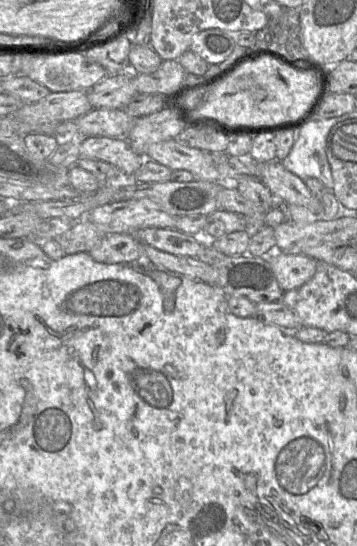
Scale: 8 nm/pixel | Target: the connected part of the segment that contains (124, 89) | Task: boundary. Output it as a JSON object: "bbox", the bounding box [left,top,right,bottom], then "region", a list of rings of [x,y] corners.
{"bbox":[87,64,139,109],"region":[[[129,64],[126,70],[118,75],[107,75],[104,79],[87,90],[87,97],[92,108],[123,109],[125,105],[137,94],[135,90],[135,76],[139,74]]]}

